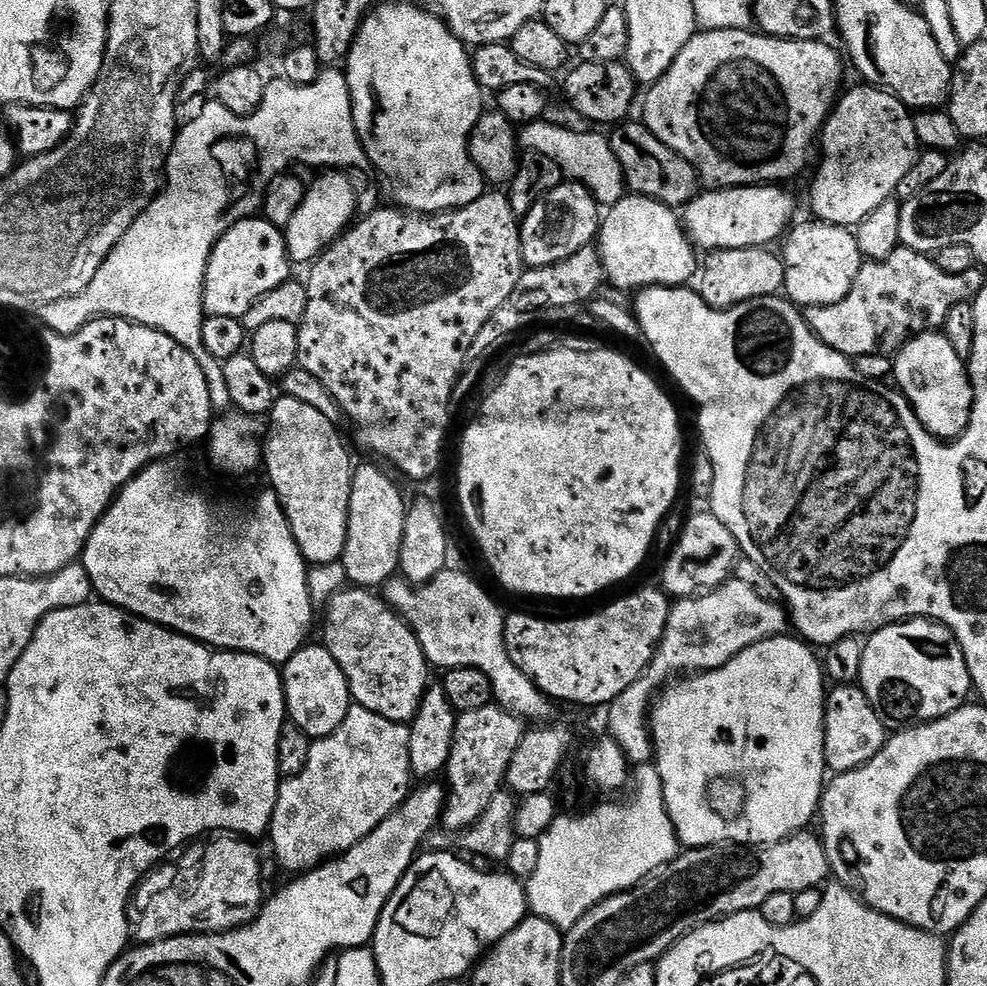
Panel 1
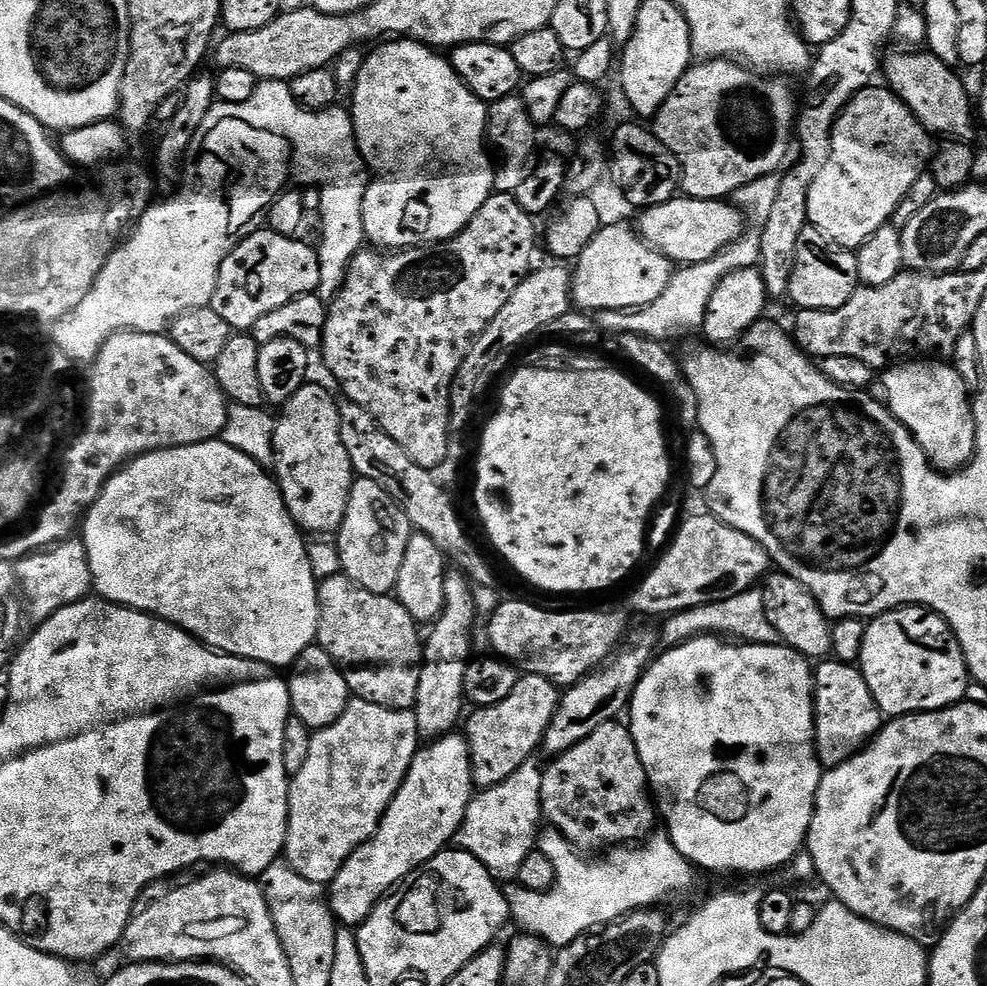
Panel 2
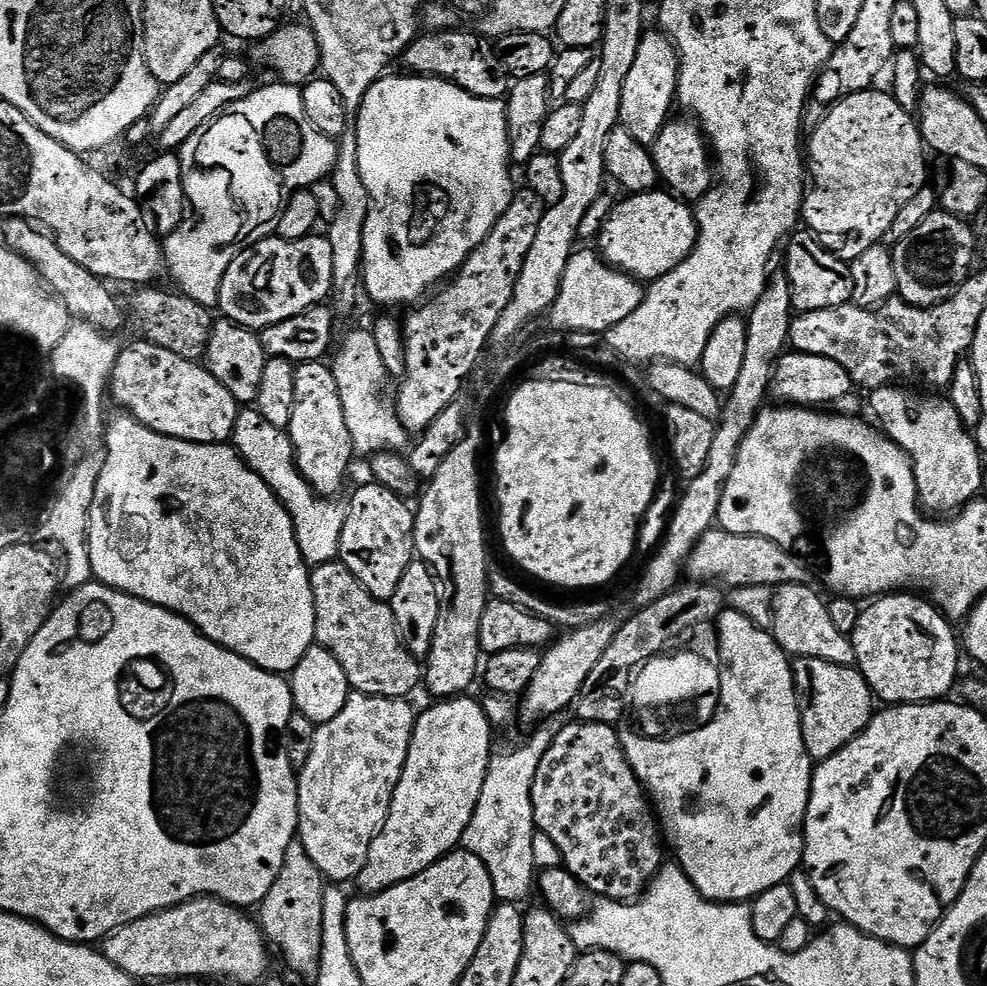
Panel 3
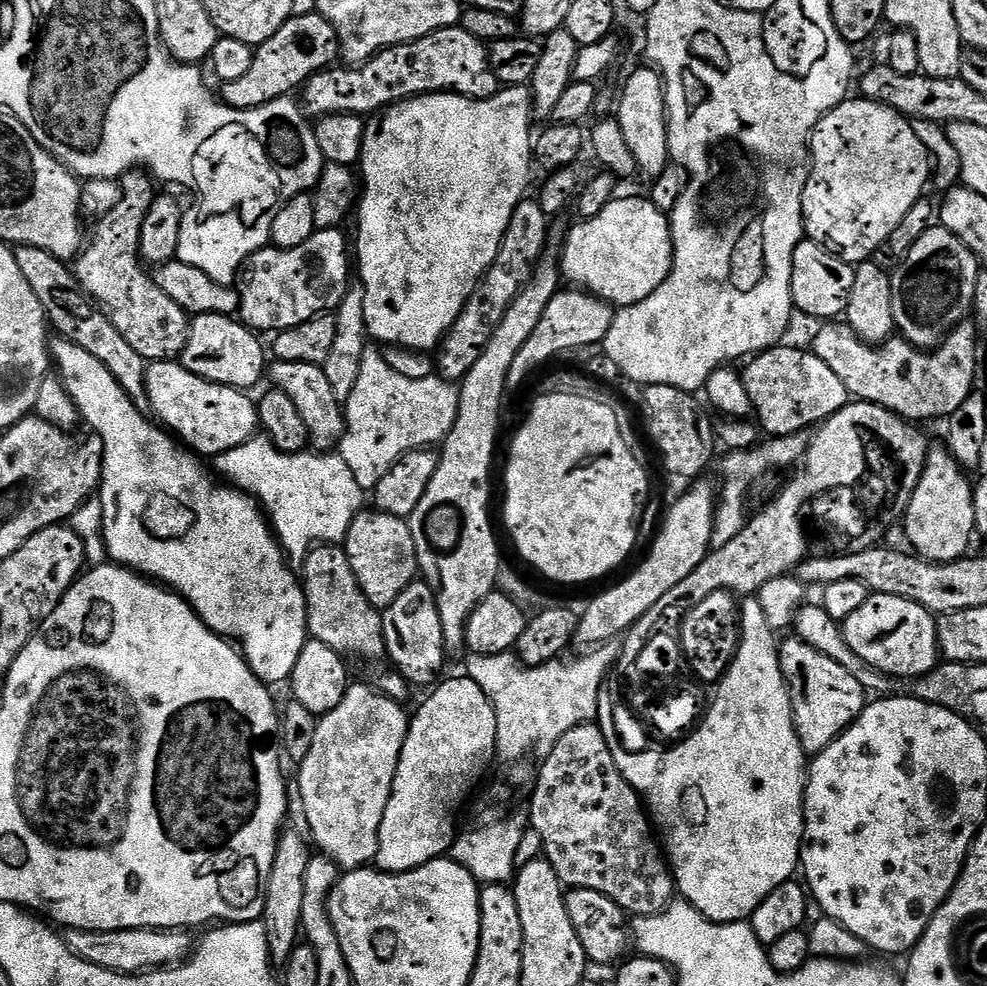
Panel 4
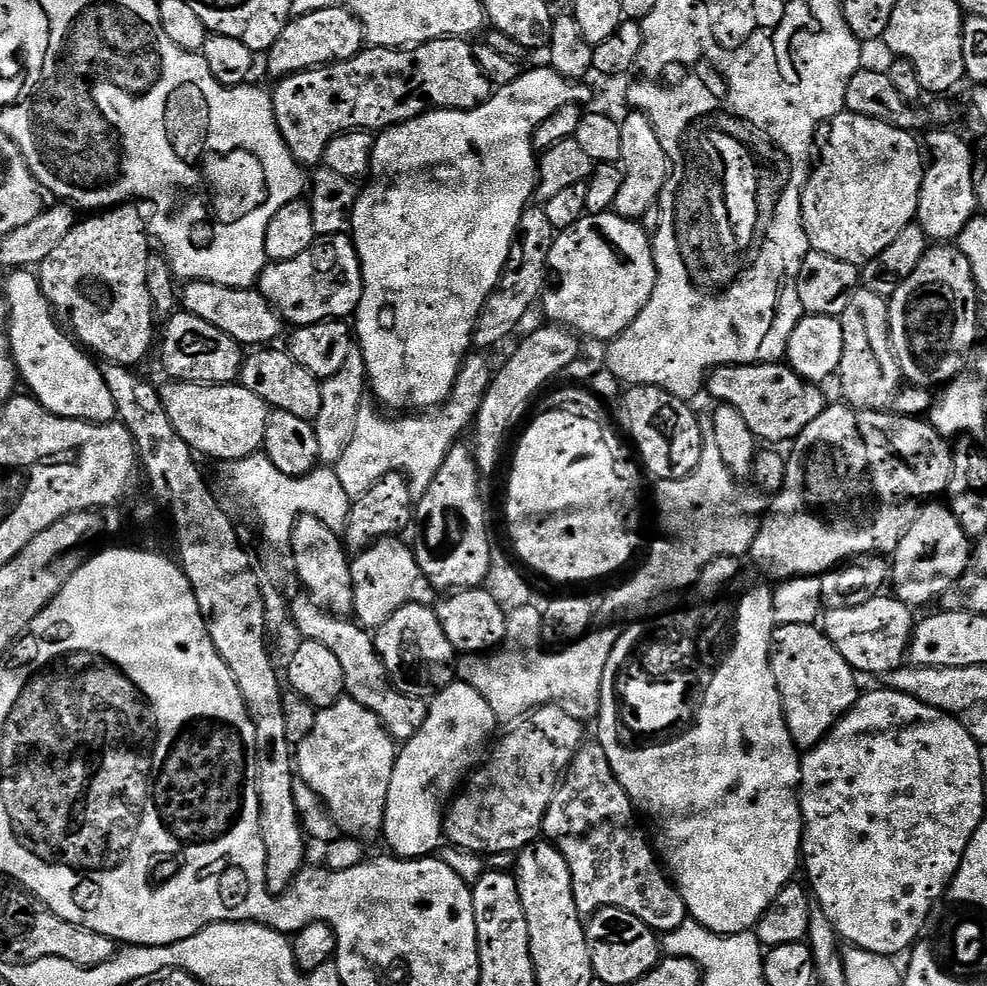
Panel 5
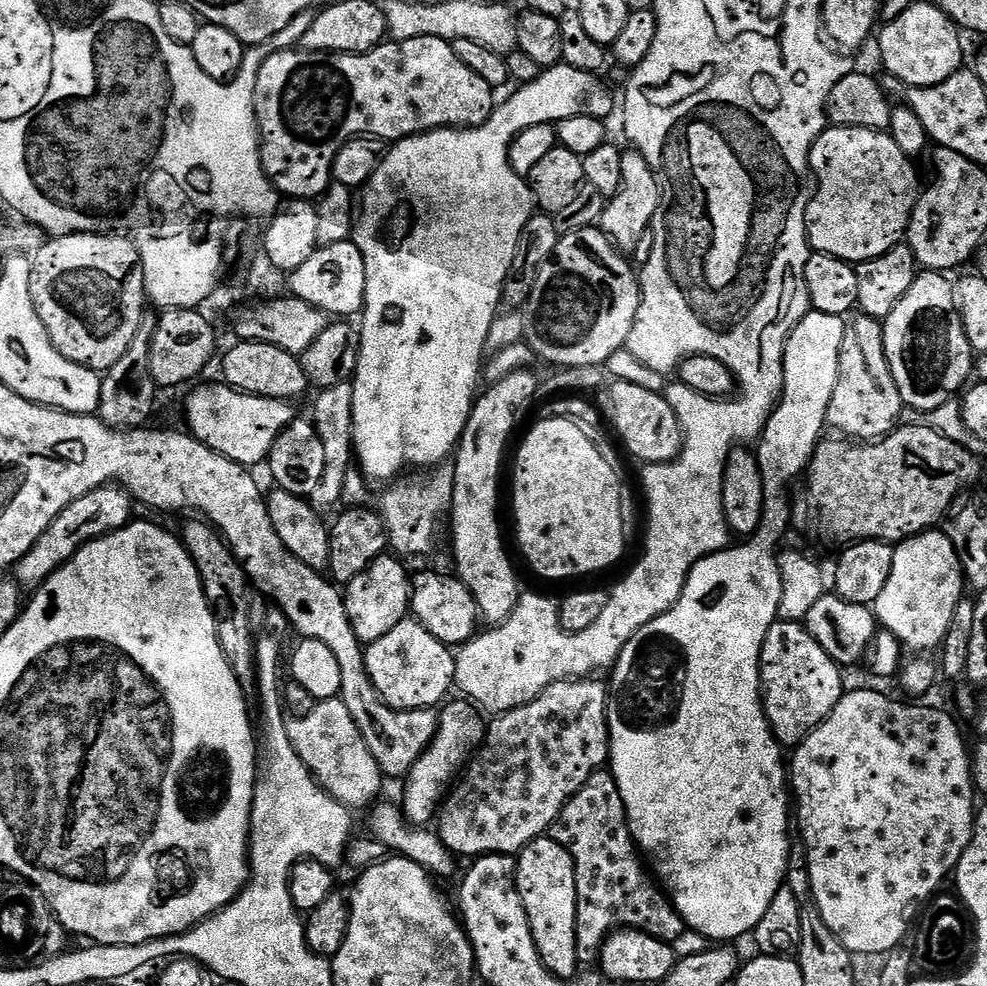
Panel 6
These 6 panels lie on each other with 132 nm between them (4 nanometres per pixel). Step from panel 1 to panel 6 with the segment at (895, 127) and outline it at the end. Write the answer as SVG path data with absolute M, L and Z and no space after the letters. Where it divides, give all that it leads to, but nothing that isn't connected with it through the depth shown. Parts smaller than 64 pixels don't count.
M825 127L810 150L814 191L806 210L806 234L811 251L847 260L855 266L863 260L878 258L895 244L901 243L905 239L908 224L912 220L912 211L922 191L920 176L912 164L915 164L913 157L903 153L887 131Z

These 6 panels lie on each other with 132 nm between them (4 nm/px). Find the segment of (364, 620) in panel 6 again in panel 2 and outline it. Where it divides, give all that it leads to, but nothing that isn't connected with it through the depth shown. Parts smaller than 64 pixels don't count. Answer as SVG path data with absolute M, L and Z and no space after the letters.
M353 479L346 518L338 533L343 575L374 594L389 595L398 582L406 546L413 533L412 523L406 518L406 514L396 505L394 498L390 498L390 494L386 494L386 490L378 486L378 482Z

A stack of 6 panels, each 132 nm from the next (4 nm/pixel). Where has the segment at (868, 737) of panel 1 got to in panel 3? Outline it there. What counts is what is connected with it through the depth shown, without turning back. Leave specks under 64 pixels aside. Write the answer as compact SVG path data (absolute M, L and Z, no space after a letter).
M802 657L792 665L796 701L800 704L804 751L813 762L838 754L854 737L862 734L874 715L874 697L864 676L855 667L834 665L818 658Z

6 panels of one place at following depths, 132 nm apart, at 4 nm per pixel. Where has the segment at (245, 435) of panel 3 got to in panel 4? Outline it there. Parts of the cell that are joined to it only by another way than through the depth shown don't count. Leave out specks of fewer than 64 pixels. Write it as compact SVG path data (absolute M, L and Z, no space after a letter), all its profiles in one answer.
M253 438L215 456L214 464L216 464L214 472L217 477L225 476L220 478L258 502L259 507L266 513L266 520L281 549L289 557L303 557L313 546L339 545L348 535L352 517L362 508L360 505L362 490L350 474L346 462L336 454L317 454L312 450L279 452L270 440Z

